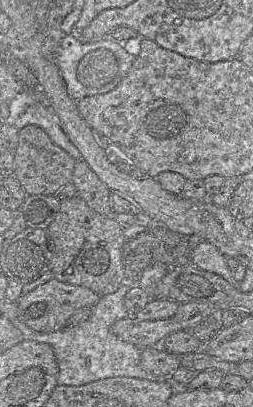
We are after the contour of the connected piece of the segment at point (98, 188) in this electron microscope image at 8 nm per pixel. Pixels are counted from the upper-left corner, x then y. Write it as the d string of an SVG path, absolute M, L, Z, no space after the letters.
M83 159L76 160L72 183L76 187L77 195L93 211L103 216L113 216L110 189Z

